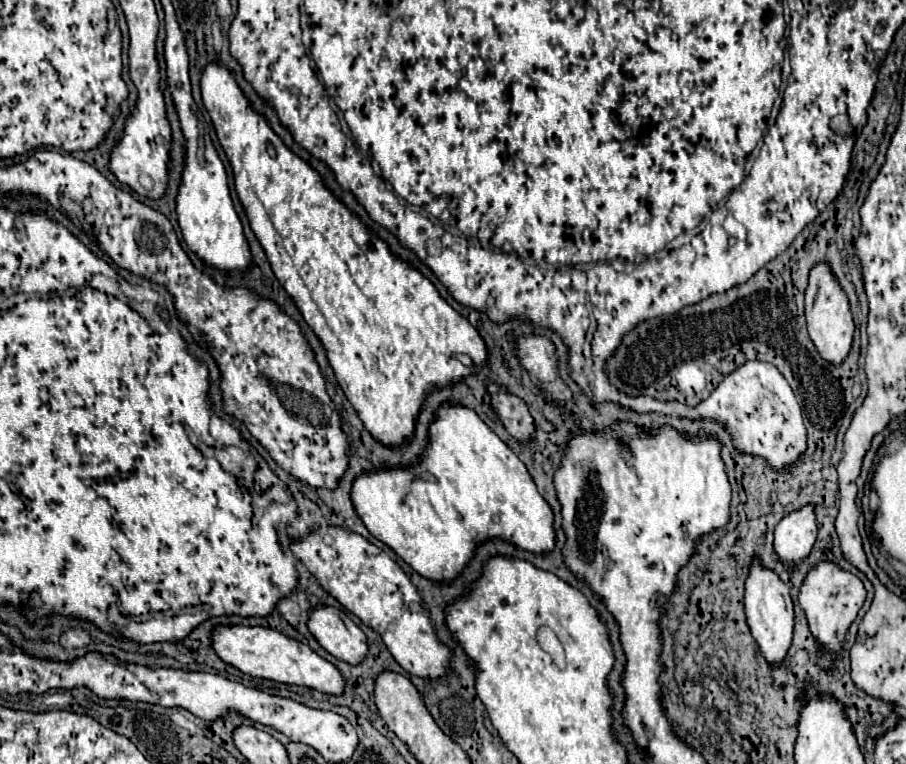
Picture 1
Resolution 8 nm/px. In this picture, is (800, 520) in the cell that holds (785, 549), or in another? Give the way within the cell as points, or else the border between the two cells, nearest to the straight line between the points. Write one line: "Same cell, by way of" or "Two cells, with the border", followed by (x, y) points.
Same cell, by way of (794, 534)

